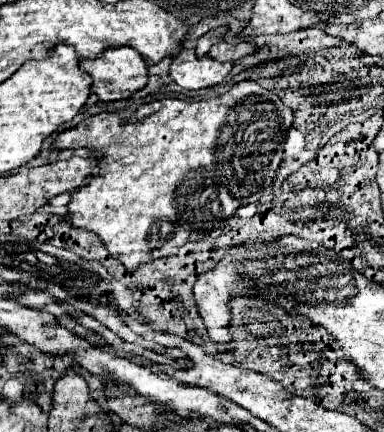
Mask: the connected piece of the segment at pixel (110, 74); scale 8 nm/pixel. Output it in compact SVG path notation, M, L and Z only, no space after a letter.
M110 46L106 52L102 52L98 58L84 58L80 60L80 68L92 76L92 92L100 100L122 100L130 98L136 90L146 86L148 80L148 68L146 60L130 46Z

